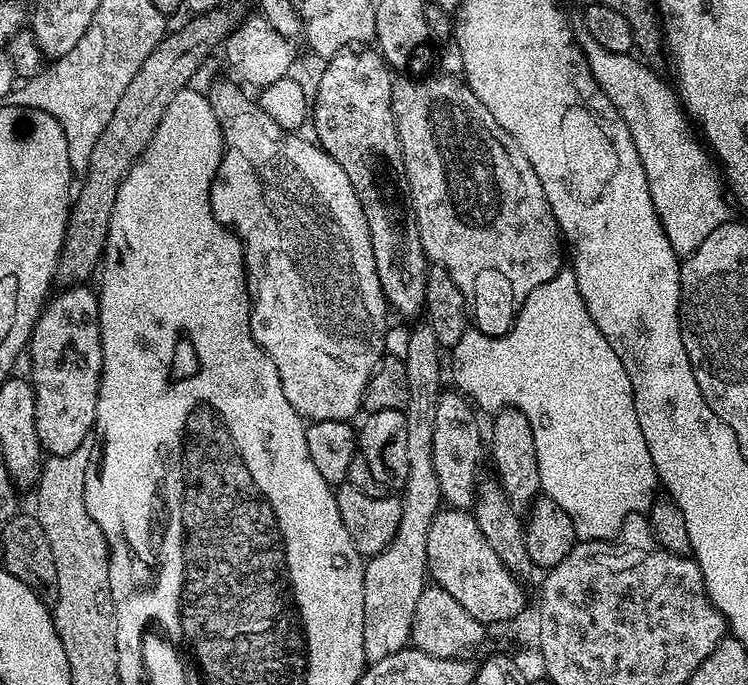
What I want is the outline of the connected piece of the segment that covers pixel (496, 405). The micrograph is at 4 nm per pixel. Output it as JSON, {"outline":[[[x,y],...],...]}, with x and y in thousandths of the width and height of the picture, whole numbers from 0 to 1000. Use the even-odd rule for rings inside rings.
{"outline":[[[751,394],[741,406],[735,406],[735,412],[721,415],[703,435],[695,460],[691,461],[689,473],[675,491],[650,491],[646,485],[627,482],[620,485],[614,499],[604,507],[602,520],[604,520],[604,552],[608,558],[606,562],[639,596],[642,593],[644,597],[655,600],[655,604],[675,594],[690,596],[693,600],[701,601],[703,610],[707,612],[709,626],[714,634],[714,653],[718,658],[719,689],[723,692],[726,723],[741,727],[741,733],[746,733],[746,739],[751,739],[751,745],[757,745],[757,750],[762,750],[762,756],[767,762],[771,790],[814,790],[829,781],[829,771],[838,753],[861,750],[870,742],[873,730],[880,723],[880,702],[874,674],[869,669],[869,657],[864,657],[864,639],[858,639],[858,622],[853,622],[845,559],[837,546],[837,534],[832,534],[826,517],[821,517],[821,511],[816,505],[816,499],[810,499],[805,482],[799,482],[799,476],[794,476],[794,464],[789,464],[789,458],[783,453],[783,441],[773,420],[773,406],[763,394]]]}

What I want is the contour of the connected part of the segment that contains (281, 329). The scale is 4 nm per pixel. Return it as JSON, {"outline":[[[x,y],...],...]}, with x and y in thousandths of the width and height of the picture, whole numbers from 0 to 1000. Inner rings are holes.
{"outline":[[[314,115],[289,117],[275,139],[286,166],[291,172],[291,184],[299,197],[299,229],[294,234],[294,247],[283,264],[283,311],[286,318],[299,331],[310,334],[322,359],[326,362],[326,399],[332,403],[332,429],[337,439],[337,463],[334,482],[345,505],[366,528],[372,540],[372,552],[377,558],[377,569],[382,575],[382,587],[393,593],[398,606],[408,615],[420,613],[463,613],[469,615],[476,600],[483,600],[487,587],[487,571],[516,517],[513,501],[519,496],[519,461],[521,451],[513,436],[511,412],[505,412],[505,388],[500,388],[500,359],[495,353],[495,330],[489,330],[489,312],[484,312],[484,295],[479,295],[479,283],[473,283],[473,272],[468,272],[468,260],[463,260],[463,248],[441,225],[416,203],[405,204],[405,197],[385,193],[356,161],[349,158],[341,145],[337,146],[325,134]]]}

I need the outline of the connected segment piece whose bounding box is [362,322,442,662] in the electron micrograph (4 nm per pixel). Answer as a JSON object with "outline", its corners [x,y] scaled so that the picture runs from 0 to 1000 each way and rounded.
{"outline":[[[559,470],[544,499],[540,531],[543,558],[548,558],[545,588],[537,600],[543,610],[543,653],[548,692],[537,714],[536,759],[525,788],[508,807],[491,813],[487,826],[487,907],[484,943],[487,962],[496,966],[521,961],[532,949],[547,945],[551,931],[553,891],[561,866],[570,857],[571,777],[583,749],[591,742],[586,692],[580,692],[580,604],[591,562],[588,562],[588,518],[591,509],[571,470]]]}

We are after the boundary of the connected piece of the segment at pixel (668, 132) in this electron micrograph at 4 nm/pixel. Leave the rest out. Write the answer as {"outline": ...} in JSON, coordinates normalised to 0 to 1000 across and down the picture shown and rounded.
{"outline":[[[766,41],[765,51],[767,53],[770,63],[775,67],[775,73],[781,80],[781,88],[785,91],[785,95],[789,96],[789,105],[794,111],[794,117],[799,120],[799,126],[805,127],[806,134],[813,143],[816,143],[817,152],[828,161],[829,171],[833,172],[838,180],[838,188],[842,190],[845,203],[848,204],[849,218],[853,220],[854,229],[858,232],[858,242],[861,253],[864,254],[865,272],[869,276],[869,289],[874,296],[876,309],[880,312],[882,321],[886,324],[886,330],[892,337],[893,346],[897,347],[900,353],[900,362],[902,364],[905,372],[916,374],[925,369],[939,356],[940,349],[951,340],[951,337],[957,336],[960,330],[965,330],[977,323],[979,309],[976,301],[971,292],[971,272],[964,254],[964,250],[959,245],[951,223],[945,219],[945,215],[940,210],[940,206],[934,201],[932,191],[929,190],[926,177],[920,165],[913,158],[913,152],[909,147],[908,136],[897,126],[897,121],[893,121],[882,114],[869,98],[864,96],[861,92],[856,91],[853,86],[848,85],[849,80],[844,77],[832,77],[810,73],[807,67],[793,50],[787,47],[787,41]]]}

